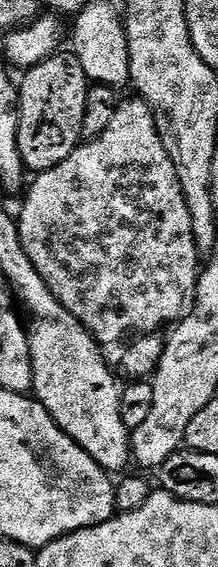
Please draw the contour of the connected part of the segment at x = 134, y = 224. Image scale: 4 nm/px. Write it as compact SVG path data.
M123 99L115 107L112 120L95 140L79 143L77 150L68 154L68 158L64 158L60 166L52 166L52 170L37 173L33 177L34 185L31 186L30 193L28 193L29 188L25 193L27 196L22 204L22 213L17 213L16 216L20 242L24 242L24 250L32 260L32 266L36 266L40 278L44 278L44 282L48 284L48 290L102 346L118 343L121 345L131 334L154 334L162 330L158 328L164 327L165 324L170 326L181 320L191 303L195 288L198 287L200 275L198 240L192 234L192 214L188 214L188 202L184 202L184 190L180 190L180 178L176 178L176 166L172 166L172 158L168 158L168 150L164 150L164 142L160 142L160 134L156 130L152 110L142 99L133 99Z

